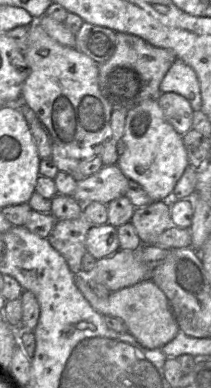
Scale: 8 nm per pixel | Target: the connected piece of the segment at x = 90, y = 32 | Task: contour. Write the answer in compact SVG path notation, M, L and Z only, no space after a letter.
M83 22L75 34L75 48L96 63L102 64L114 53L116 47L116 32L108 27Z

